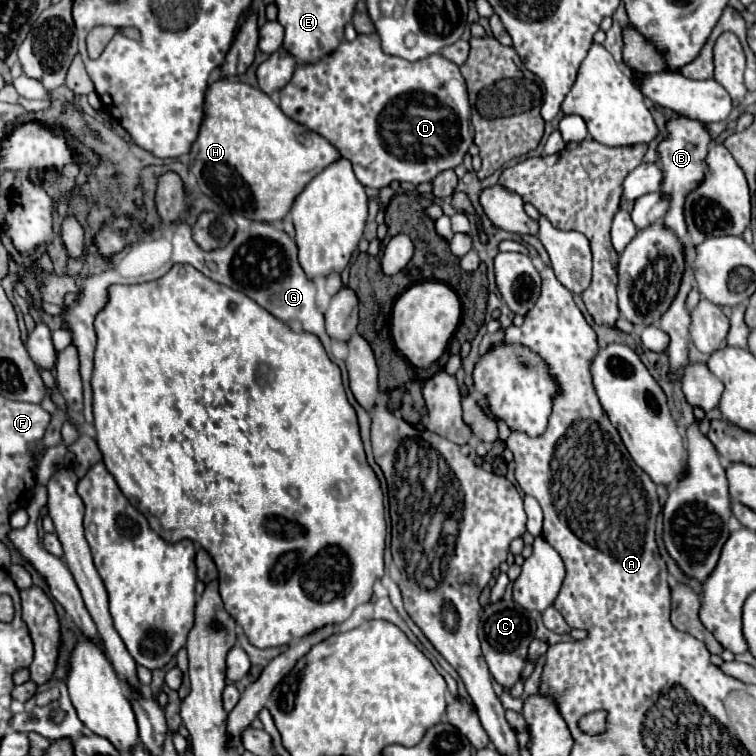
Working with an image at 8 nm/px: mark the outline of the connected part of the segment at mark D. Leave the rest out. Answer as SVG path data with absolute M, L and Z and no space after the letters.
M378 33L358 35L354 41L342 41L336 51L320 57L316 63L298 63L286 87L280 89L280 109L292 121L322 135L342 157L352 161L354 175L364 187L386 187L392 181L426 183L446 169L456 169L474 141L470 123L470 103L464 77L458 65L430 55L430 59L406 61L386 55L380 49Z

